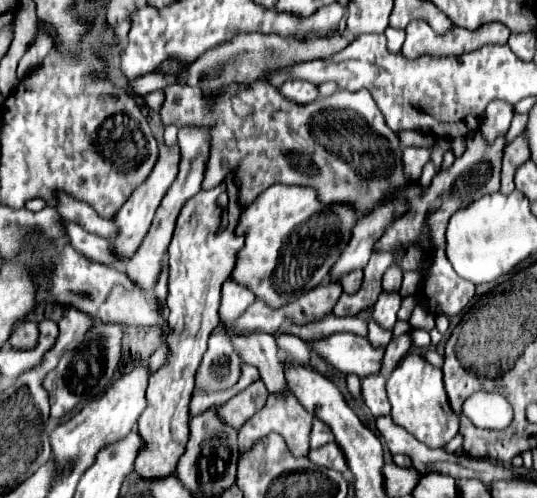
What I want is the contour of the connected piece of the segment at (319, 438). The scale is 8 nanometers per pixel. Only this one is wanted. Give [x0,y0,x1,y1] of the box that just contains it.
[310,418,334,448]

